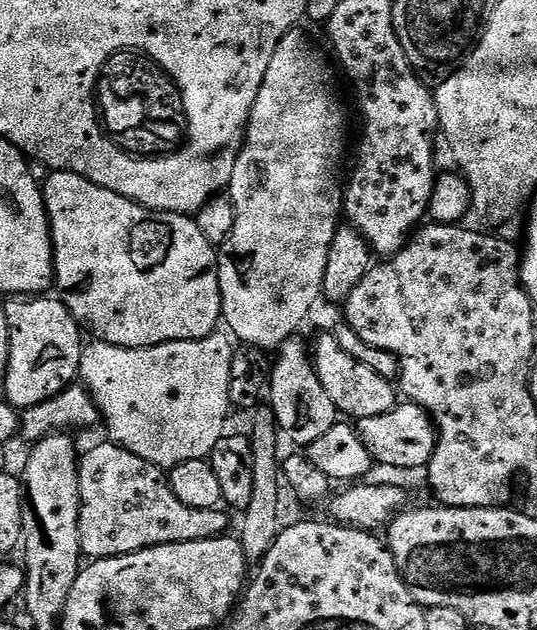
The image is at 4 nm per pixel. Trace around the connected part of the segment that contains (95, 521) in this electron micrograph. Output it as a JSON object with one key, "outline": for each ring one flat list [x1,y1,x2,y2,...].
{"outline":[[113,441,98,443,90,452,83,454,78,461,80,477,80,545,83,556,87,560,111,559,117,555,127,555,143,551,156,545,172,545,188,541,204,541,217,539,223,534,226,519,218,509,188,509,176,493,172,493,167,472,161,467,144,461,144,457,136,457,128,449,119,447]]}

